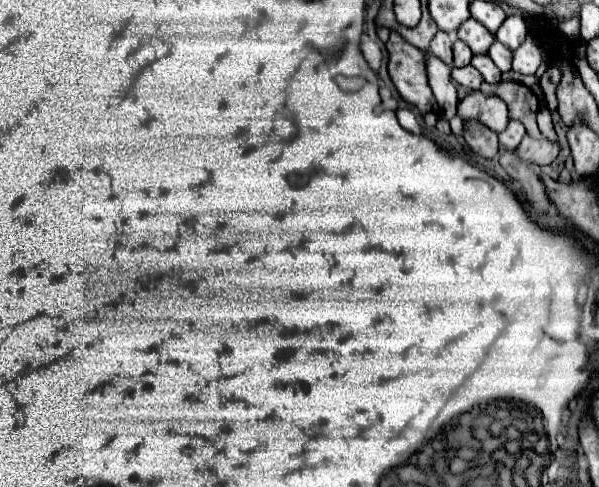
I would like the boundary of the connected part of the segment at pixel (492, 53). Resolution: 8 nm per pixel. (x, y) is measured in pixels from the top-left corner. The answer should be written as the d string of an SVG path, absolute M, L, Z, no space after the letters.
M493 42L491 48L489 48L489 58L495 62L495 66L501 70L501 72L509 72L511 70L511 50L507 46L503 46L501 42Z

